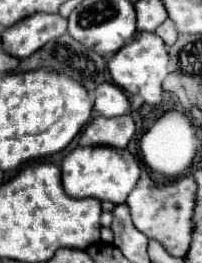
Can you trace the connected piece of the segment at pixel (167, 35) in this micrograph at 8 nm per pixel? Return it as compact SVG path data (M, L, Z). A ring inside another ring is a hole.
M165 20L157 30L155 30L155 34L167 44L167 46L171 46L171 44L175 44L175 38L177 38L177 30L175 30L175 26L173 26L173 22L171 20Z

